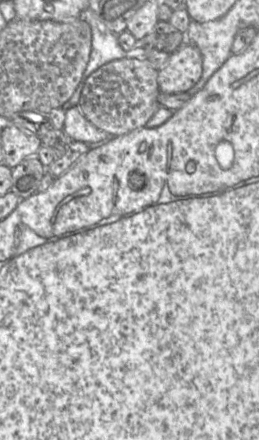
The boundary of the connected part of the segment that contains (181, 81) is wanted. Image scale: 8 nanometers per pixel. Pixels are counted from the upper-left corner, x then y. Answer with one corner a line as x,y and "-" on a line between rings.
192,43
181,46
158,72
159,90
165,94
186,92
201,78
203,71
202,55

